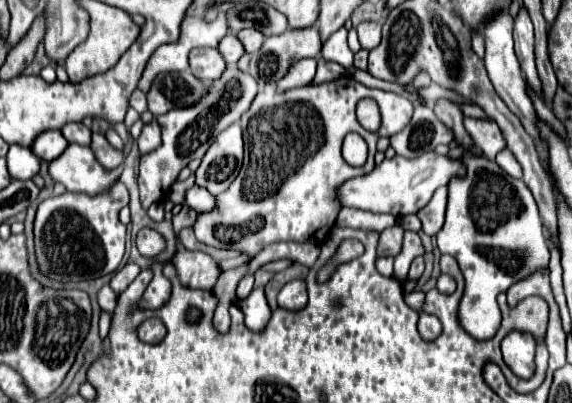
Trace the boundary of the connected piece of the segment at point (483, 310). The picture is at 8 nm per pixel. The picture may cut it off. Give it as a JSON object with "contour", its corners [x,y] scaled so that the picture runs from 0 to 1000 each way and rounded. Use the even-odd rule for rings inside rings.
{"contour":[[[767,246],[760,256],[760,285],[774,300],[774,310],[785,310],[795,350],[813,365],[806,390],[813,434],[792,439],[781,459],[781,533],[774,568],[764,578],[764,608],[771,628],[799,643],[813,682],[813,727],[802,757],[802,797],[809,816],[830,841],[855,841],[876,801],[869,732],[900,707],[900,697],[914,697],[914,687],[925,687],[942,667],[956,667],[960,658],[949,548],[942,548],[935,494],[911,444],[897,444],[879,429],[865,400],[823,375],[830,355],[816,340],[816,325],[809,320],[809,280],[792,251]]]}

